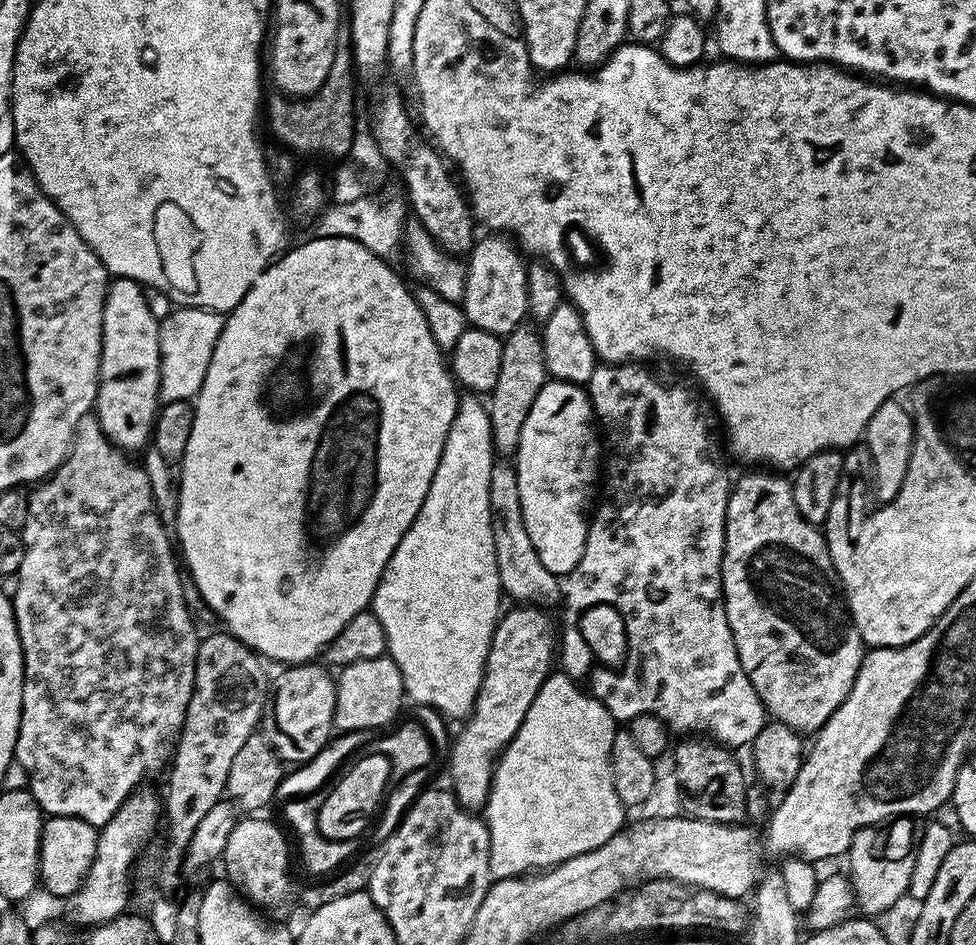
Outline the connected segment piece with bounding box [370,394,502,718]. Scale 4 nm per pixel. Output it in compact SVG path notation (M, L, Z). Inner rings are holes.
M476 394L461 395L456 401L455 408L454 420L450 422L446 434L446 446L442 446L442 458L438 462L438 470L434 470L430 490L426 490L422 510L418 510L414 522L410 526L410 530L406 530L402 542L398 542L398 550L394 550L394 554L378 582L376 593L372 596L370 610L378 618L378 622L382 622L382 630L386 634L386 642L388 643L387 655L391 656L394 662L398 662L398 670L402 670L402 682L407 699L416 706L424 705L435 708L445 717L461 716L464 718L472 711L480 683L484 677L484 663L488 657L492 635L496 629L496 622L502 615L502 607L500 608L502 589L498 574L498 558L494 558L494 534L492 533L492 511L490 510L490 470L494 463L490 414L485 401Z

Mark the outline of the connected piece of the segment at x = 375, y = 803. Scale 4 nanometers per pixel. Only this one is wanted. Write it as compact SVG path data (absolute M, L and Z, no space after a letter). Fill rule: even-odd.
M377 750L364 756L332 789L324 792L324 801L318 810L318 830L331 840L356 840L377 819L389 791L388 779L393 779L394 765Z

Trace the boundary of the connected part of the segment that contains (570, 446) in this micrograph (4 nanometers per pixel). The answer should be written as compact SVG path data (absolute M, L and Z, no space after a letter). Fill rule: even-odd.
M551 378L544 381L542 390L538 390L538 398L534 398L534 406L530 406L530 414L526 414L526 422L522 422L522 438L518 438L514 463L518 474L518 498L522 498L522 522L526 522L526 534L530 534L530 543L534 545L534 551L542 561L542 566L546 566L550 574L554 574L557 578L566 577L570 574L570 570L574 570L574 566L578 566L578 562L582 562L582 550L586 550L590 513L598 496L598 481L602 476L602 440L598 435L598 424L594 419L592 403L587 391L581 385Z

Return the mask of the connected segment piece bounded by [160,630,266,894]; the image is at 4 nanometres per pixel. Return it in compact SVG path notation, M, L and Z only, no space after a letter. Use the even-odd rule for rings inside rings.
M219 630L220 632L212 632L207 637L201 639L198 646L198 654L196 655L196 673L194 674L194 690L190 694L190 706L186 706L186 718L184 724L180 728L180 735L174 741L174 751L170 757L170 767L167 769L168 785L162 791L162 812L166 817L166 828L168 824L168 849L164 852L164 861L160 864L160 884L165 888L165 893L174 894L180 888L180 876L182 877L182 869L184 866L184 856L188 852L190 846L190 838L194 838L194 830L198 830L198 822L202 822L202 818L209 810L216 805L219 800L225 799L226 796L226 778L230 774L230 766L234 763L234 758L238 754L238 749L246 742L246 738L250 738L261 727L262 717L266 707L266 680L264 684L264 667L265 661L253 650L247 648L237 636L233 636L227 630Z

